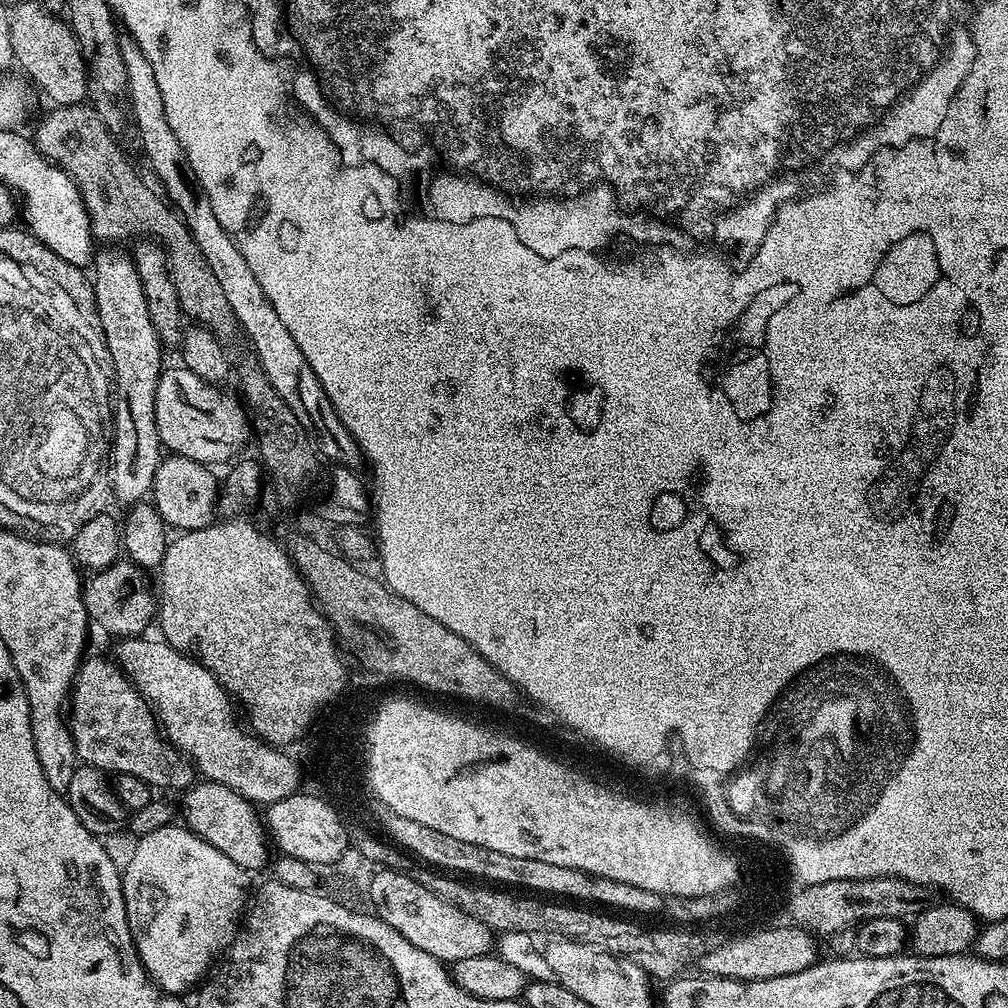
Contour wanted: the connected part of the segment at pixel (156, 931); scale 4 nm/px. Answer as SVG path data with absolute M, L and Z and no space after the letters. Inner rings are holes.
M182 824L159 827L139 837L136 844L121 873L131 938L144 969L161 991L167 995L182 996L205 979L213 967L212 962L216 958L218 960L235 940L248 904L248 874L236 862L227 858L226 854Z

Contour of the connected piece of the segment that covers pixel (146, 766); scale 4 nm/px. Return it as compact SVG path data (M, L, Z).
M89 655L76 671L76 680L72 683L70 703L66 708L68 729L74 742L76 759L81 765L98 768L105 774L134 774L142 778L154 790L169 788L177 794L197 783L198 773L191 760L172 747L162 735L162 729L156 714L141 692L128 681L128 676L120 669L115 659Z

